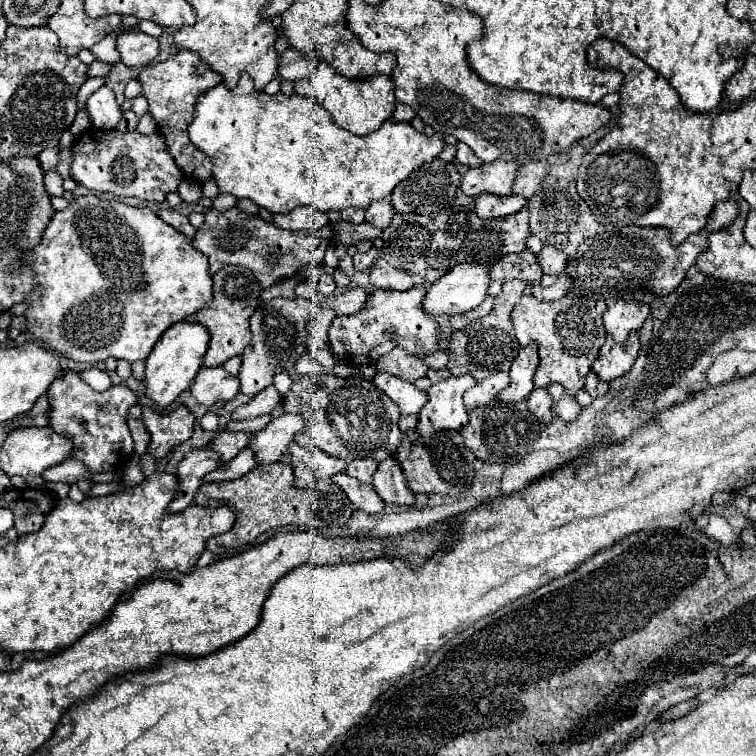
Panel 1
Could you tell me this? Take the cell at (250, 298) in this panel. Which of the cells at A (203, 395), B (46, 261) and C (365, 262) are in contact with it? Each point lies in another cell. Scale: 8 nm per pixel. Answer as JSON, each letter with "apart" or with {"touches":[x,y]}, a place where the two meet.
{"A":{"touches":[211,367]},"B":{"touches":[206,305]},"C":"apart"}

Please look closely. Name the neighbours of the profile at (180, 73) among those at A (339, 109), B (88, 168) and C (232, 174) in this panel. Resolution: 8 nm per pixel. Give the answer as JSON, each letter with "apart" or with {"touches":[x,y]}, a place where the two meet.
{"A":"apart","B":{"touches":[169,153]},"C":{"touches":[189,136]}}

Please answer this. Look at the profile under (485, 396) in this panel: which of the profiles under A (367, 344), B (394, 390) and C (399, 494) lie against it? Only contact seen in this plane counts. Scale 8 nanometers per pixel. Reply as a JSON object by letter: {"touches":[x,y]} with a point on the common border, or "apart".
{"A":"apart","B":"apart","C":"apart"}

